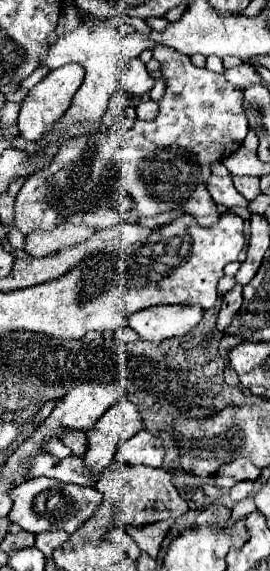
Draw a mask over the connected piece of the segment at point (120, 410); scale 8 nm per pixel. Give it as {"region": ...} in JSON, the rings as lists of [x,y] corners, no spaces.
{"region":[[[123,398],[123,402],[115,402],[115,406],[111,406],[107,414],[87,430],[89,450],[83,456],[87,468],[93,472],[103,470],[113,460],[117,446],[143,428],[143,418],[131,400]]]}

